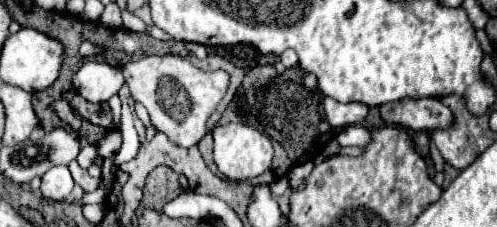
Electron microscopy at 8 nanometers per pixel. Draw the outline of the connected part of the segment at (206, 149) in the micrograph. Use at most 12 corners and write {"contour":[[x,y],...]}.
{"contour":[[204,137],[198,143],[202,155],[216,175],[220,175],[218,167],[212,159],[212,137]]}

